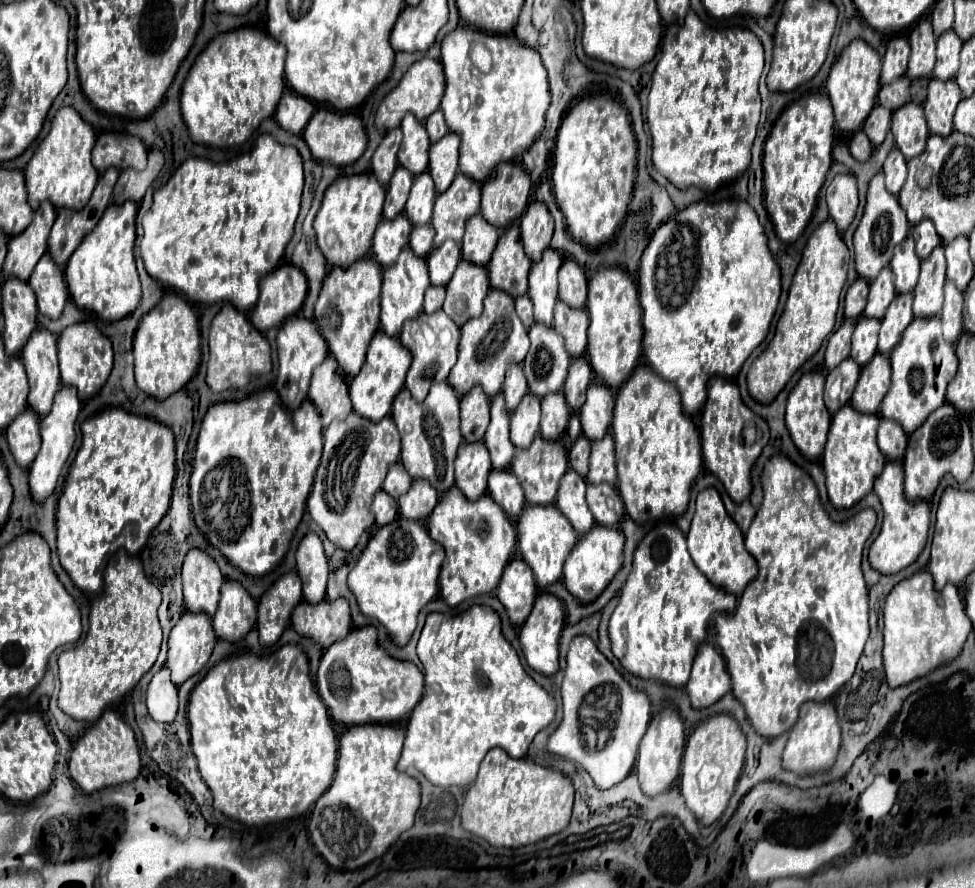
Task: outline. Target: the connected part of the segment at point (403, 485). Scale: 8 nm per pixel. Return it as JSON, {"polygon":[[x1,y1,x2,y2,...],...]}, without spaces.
{"polygon":[[398,462,398,464,390,464,388,468,388,474,386,474,386,480,384,480,384,492,388,492,392,498,398,498,402,496,404,492,408,492,412,484,412,476,406,472,404,464]]}

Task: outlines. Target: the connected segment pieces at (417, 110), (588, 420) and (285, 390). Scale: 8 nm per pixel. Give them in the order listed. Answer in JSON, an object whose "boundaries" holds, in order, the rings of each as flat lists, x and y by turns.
{"boundaries":[[[422,58,422,60,414,62,408,68,408,72,402,76,400,84,390,94,386,94,386,98,380,102,378,112,376,112,376,128,380,132,386,132,390,128,398,128,406,112,412,112,418,120,426,120,426,116,430,116,434,110,438,110,442,94,444,94,442,64,432,58]],[[590,384,586,404,580,408,582,432,590,440,600,440,610,426,614,410,614,394,606,384]],[[300,314,290,316,290,320,286,320,286,324,282,324,276,342,278,342,278,358,280,358,276,390,288,408,298,408,302,404,302,400,308,398,308,384,310,384,312,372,328,356,328,346,324,342,324,338,320,336,316,324,312,320,306,320]]]}

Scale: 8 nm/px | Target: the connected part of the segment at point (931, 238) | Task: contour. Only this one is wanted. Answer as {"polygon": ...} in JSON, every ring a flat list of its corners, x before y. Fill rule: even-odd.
{"polygon":[[922,220,920,224,916,224,910,234,914,236,914,242,916,242,916,254,920,258,926,258,930,256,930,252,942,242,938,232,934,230,934,224,930,220]]}

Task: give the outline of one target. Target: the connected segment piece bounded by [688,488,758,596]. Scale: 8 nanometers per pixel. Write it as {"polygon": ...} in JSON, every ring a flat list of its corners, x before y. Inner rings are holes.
{"polygon":[[706,488,696,496,696,512,688,532,688,550,698,570,714,586,726,586,724,590,734,592,736,596,740,596,744,586,758,574,758,564,744,548,744,536,736,522,728,516,716,488]]}

